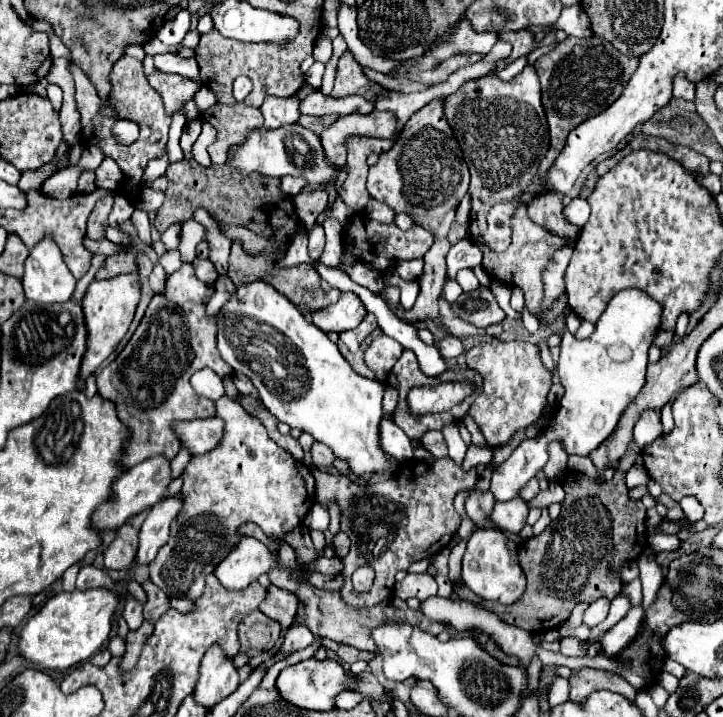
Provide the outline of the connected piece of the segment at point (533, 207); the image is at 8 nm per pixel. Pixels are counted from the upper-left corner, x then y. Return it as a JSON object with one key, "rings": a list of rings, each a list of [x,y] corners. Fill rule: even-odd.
{"rings":[[[543,193],[543,197],[535,197],[531,205],[527,207],[527,215],[533,223],[543,225],[547,231],[559,235],[565,241],[575,241],[579,229],[569,225],[563,219],[563,197],[557,193]]]}

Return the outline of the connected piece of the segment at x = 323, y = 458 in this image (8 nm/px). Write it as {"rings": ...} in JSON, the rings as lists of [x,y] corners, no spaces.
{"rings":[[[313,443],[311,455],[313,455],[315,467],[333,467],[335,453],[333,453],[327,445],[323,445],[323,443]]]}

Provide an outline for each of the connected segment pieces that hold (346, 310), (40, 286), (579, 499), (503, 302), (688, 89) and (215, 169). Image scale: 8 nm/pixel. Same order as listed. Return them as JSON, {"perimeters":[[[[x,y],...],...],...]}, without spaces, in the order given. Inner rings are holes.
{"perimeters":[[[[341,293],[335,305],[327,307],[325,311],[313,313],[313,325],[317,325],[325,333],[343,333],[347,329],[355,329],[363,321],[365,313],[367,311],[355,293]]],[[[45,237],[35,245],[25,261],[23,291],[27,301],[37,303],[65,303],[75,289],[75,277],[63,263],[59,247],[51,237]]],[[[631,441],[627,447],[627,453],[619,459],[619,467],[617,467],[613,479],[605,481],[605,483],[591,481],[583,475],[567,475],[567,483],[563,487],[565,501],[561,503],[563,507],[561,507],[559,517],[539,537],[531,537],[519,545],[519,565],[527,577],[527,587],[525,587],[525,593],[521,595],[521,599],[517,599],[513,605],[481,601],[479,607],[491,609],[501,621],[505,621],[509,625],[527,629],[531,633],[543,633],[549,627],[559,627],[563,621],[567,621],[567,617],[571,615],[577,601],[591,603],[599,597],[615,599],[619,595],[621,583],[619,583],[619,577],[609,571],[609,567],[617,569],[619,565],[633,561],[647,547],[645,507],[641,501],[631,501],[627,497],[627,485],[625,485],[625,473],[635,465],[635,459],[639,453],[641,453],[641,449],[635,445],[635,441]]],[[[491,278],[490,289],[495,295],[499,306],[504,310],[507,319],[521,319],[521,313],[513,311],[510,306],[511,289],[509,285],[503,285],[499,281]]],[[[677,73],[673,77],[673,97],[681,97],[681,99],[687,99],[687,101],[693,101],[695,83],[691,83],[683,73]]],[[[179,161],[169,165],[167,169],[169,187],[165,191],[165,201],[157,209],[157,217],[153,225],[163,233],[173,223],[185,223],[193,217],[197,207],[203,207],[211,213],[219,227],[243,225],[253,233],[279,243],[277,249],[287,249],[291,239],[303,227],[301,219],[295,213],[293,197],[285,195],[279,187],[279,177],[263,177],[259,173],[251,173],[247,177],[239,177],[239,173],[231,173],[229,165],[211,165],[209,169],[191,161]]]]}

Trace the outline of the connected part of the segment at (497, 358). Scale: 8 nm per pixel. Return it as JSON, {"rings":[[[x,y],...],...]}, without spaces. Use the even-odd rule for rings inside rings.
{"rings":[[[491,339],[489,343],[481,343],[465,351],[465,365],[483,377],[481,393],[471,403],[469,413],[491,449],[509,443],[519,429],[533,425],[541,417],[547,403],[545,397],[551,389],[551,373],[543,367],[537,345]]]}

